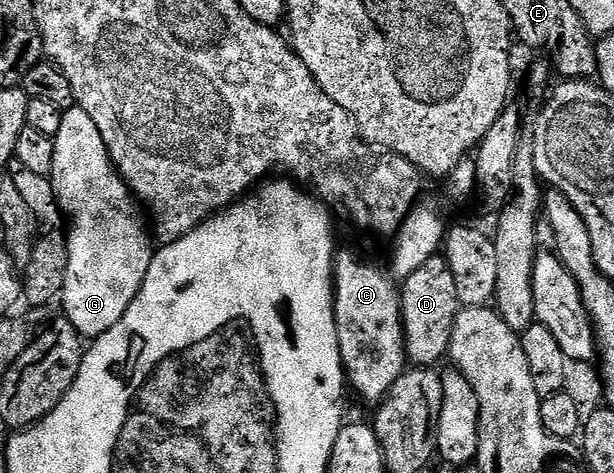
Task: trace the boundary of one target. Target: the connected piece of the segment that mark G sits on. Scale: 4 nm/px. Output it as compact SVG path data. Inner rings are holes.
M79 106L67 107L62 113L60 129L53 140L54 155L49 180L54 186L57 209L61 213L63 210L70 217L68 272L64 276L64 288L60 295L61 313L75 326L83 339L93 340L108 332L108 328L115 326L124 312L128 312L132 300L136 300L144 284L144 276L148 276L156 246L150 243L151 231L144 218L142 223L136 199L125 180L118 175L104 144L104 136L100 136L95 121Z

